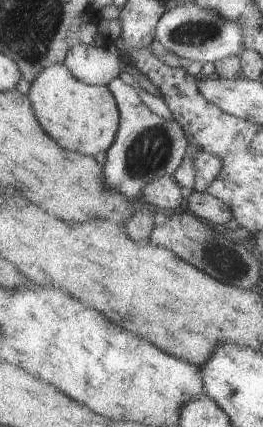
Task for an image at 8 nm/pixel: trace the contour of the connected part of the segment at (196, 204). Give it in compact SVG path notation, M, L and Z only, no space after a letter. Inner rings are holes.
M192 191L187 197L189 209L203 221L223 228L234 218L230 207L206 191Z

